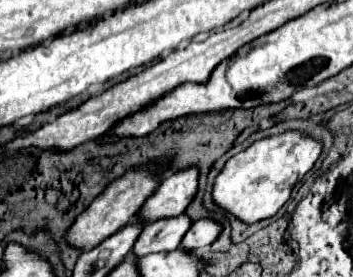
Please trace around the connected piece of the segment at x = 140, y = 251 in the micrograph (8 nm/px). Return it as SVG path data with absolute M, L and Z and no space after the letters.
M185 213L179 217L149 223L141 229L141 235L133 245L133 255L145 257L149 253L175 251L181 245L181 239L189 227L191 227L191 221Z

